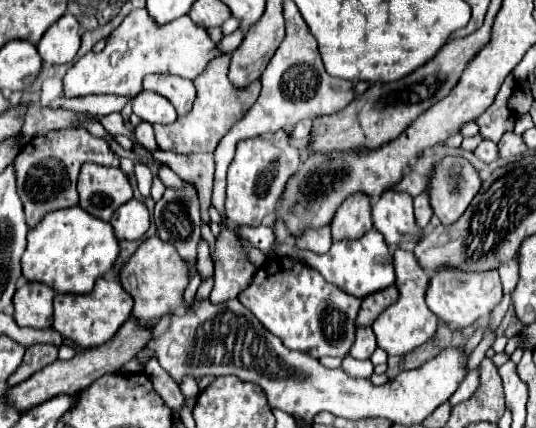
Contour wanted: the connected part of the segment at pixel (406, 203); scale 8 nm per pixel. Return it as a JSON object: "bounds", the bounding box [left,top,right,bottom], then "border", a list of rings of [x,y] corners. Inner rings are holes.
{"bounds":[372,190,420,246],"border":[[[386,190],[372,204],[372,222],[378,232],[386,238],[388,246],[406,246],[416,244],[420,240],[420,232],[416,230],[412,196],[406,192]]]}

